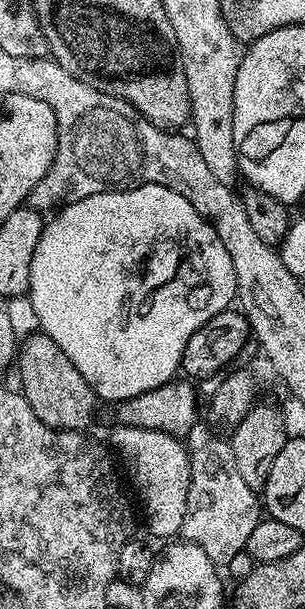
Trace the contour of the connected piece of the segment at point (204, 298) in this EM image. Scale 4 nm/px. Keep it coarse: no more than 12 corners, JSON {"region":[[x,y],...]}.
{"region":[[157,183],[45,222],[27,298],[101,400],[172,382],[234,261]]}

